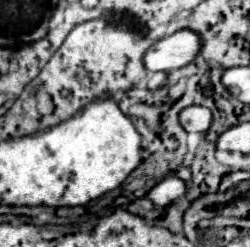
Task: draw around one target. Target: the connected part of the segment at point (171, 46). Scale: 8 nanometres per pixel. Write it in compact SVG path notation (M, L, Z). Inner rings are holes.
M180 30L158 40L146 54L144 66L148 72L170 72L186 66L200 50L200 36L190 30Z

